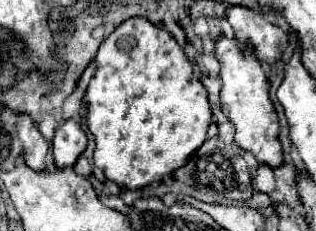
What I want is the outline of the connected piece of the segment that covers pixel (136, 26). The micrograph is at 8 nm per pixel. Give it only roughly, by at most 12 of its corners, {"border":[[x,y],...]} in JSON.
{"border":[[144,17],[84,99],[106,179],[140,189],[206,141],[206,89]]}

